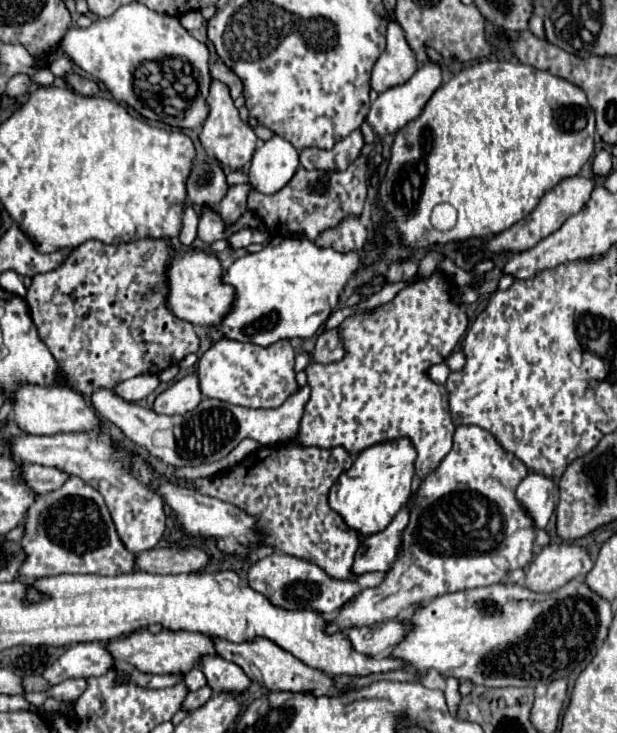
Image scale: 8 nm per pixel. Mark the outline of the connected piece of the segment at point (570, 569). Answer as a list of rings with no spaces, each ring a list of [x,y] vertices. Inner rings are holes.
[[[550,544],[534,556],[526,568],[524,586],[532,592],[554,592],[576,576],[592,570],[588,552],[576,544]]]

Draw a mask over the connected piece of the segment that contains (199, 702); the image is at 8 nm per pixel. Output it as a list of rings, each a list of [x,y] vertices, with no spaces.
[[[204,686],[204,688],[196,690],[196,692],[190,692],[190,694],[186,696],[186,700],[182,702],[182,710],[192,712],[192,710],[204,706],[204,704],[210,700],[210,696],[212,696],[212,690],[210,690],[208,686]]]

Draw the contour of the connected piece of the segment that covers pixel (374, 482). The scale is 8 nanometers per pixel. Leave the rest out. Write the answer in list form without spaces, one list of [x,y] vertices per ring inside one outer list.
[[[398,438],[386,444],[376,444],[360,452],[348,472],[344,472],[330,492],[330,508],[342,516],[348,528],[362,536],[382,532],[398,510],[412,496],[416,450],[408,438]]]

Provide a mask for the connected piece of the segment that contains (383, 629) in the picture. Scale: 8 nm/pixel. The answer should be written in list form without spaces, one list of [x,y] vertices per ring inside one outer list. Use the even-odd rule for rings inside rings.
[[[386,620],[382,624],[372,626],[370,638],[366,638],[370,628],[360,628],[360,632],[358,632],[358,628],[354,626],[354,628],[348,628],[346,634],[356,652],[380,658],[380,656],[392,654],[396,644],[400,644],[400,640],[404,640],[404,636],[408,634],[408,628],[412,628],[412,626],[402,620]]]

